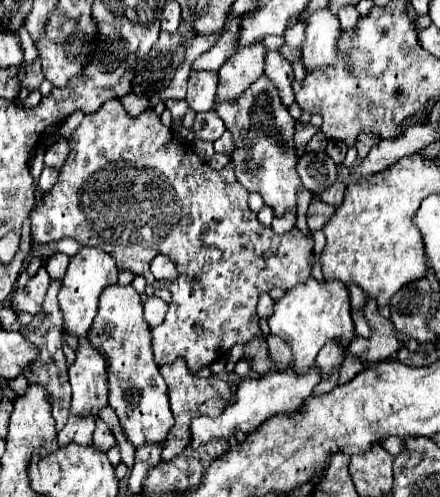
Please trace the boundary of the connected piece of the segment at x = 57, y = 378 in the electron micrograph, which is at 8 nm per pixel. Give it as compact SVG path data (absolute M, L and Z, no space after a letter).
M52 281L50 289L46 293L44 305L40 315L34 315L34 321L28 325L28 339L34 345L40 345L40 361L28 365L28 369L24 369L24 375L28 381L40 381L40 385L44 385L48 389L48 393L52 393L52 417L56 417L56 425L58 431L64 427L64 421L68 419L70 413L70 383L68 383L68 365L66 365L66 357L62 353L62 311L58 305L58 291L60 291L62 283L60 281Z

